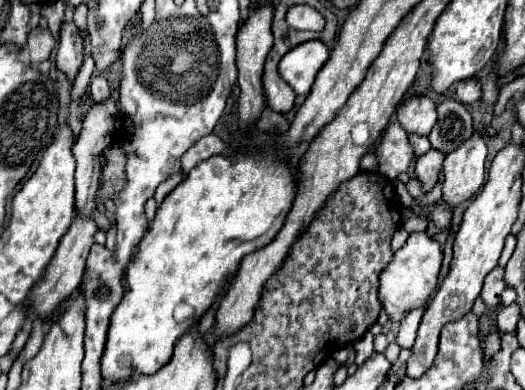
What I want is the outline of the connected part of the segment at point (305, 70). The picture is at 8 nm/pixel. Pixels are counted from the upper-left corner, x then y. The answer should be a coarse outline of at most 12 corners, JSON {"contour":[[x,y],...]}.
{"contour":[[306,41],[280,61],[280,75],[296,95],[308,95],[328,61],[322,41]]}

